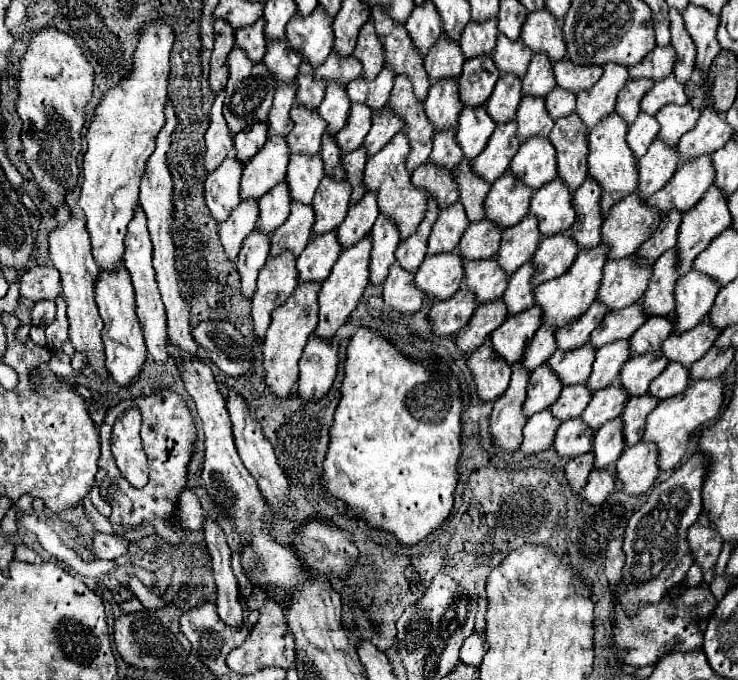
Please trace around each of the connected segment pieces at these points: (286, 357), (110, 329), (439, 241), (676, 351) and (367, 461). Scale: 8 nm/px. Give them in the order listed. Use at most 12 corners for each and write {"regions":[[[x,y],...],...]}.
{"regions":[[[319,284],[297,286],[263,342],[265,384],[281,400],[317,326]],[[125,266],[101,272],[105,366],[127,388],[147,348]],[[465,210],[439,212],[427,254],[453,252],[467,230]],[[703,320],[685,336],[669,336],[661,352],[689,368],[713,346],[719,332]],[[359,328],[321,486],[401,546],[453,508],[461,394]]]}

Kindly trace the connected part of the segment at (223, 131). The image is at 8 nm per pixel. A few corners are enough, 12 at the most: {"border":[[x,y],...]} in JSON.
{"border":[[225,92],[211,108],[205,170],[213,172],[233,150],[233,136],[221,114]]}

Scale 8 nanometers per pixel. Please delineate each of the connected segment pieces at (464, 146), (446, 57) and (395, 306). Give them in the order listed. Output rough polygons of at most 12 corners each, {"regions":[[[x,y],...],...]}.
{"regions":[[[463,108],[457,144],[467,160],[479,156],[493,130],[485,108]],[[441,36],[423,60],[429,82],[457,80],[465,58]],[[391,266],[383,300],[391,310],[415,314],[423,304],[413,274]]]}

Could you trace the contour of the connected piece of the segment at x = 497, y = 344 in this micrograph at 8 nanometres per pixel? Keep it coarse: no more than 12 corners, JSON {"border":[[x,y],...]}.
{"border":[[531,306],[491,334],[493,350],[509,364],[521,360],[541,326]]}

